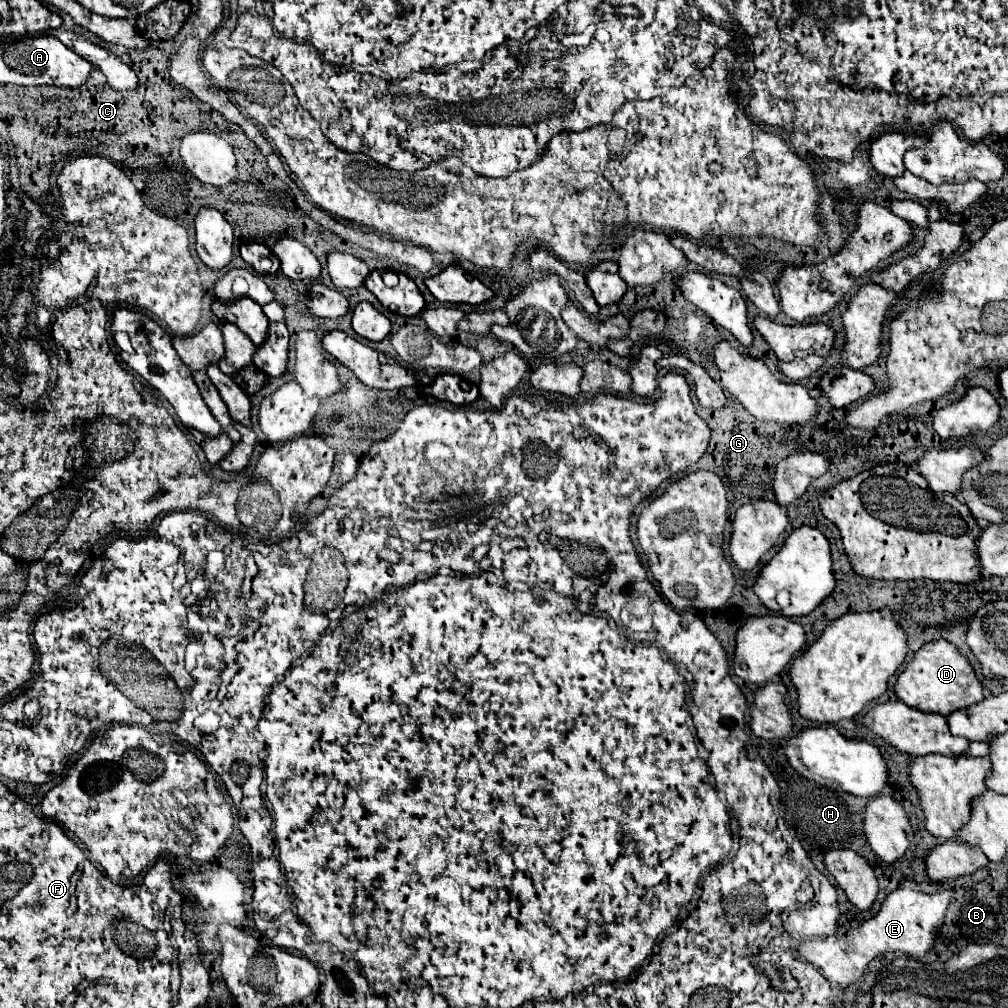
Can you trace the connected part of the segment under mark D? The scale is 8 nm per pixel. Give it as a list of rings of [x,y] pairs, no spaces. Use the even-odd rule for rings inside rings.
[[[946,640],[930,642],[928,646],[922,646],[922,650],[916,652],[914,660],[908,662],[906,670],[898,676],[894,692],[902,702],[906,702],[912,708],[924,712],[938,712],[942,716],[948,716],[956,710],[968,708],[984,700],[984,686],[976,678],[970,660]]]

